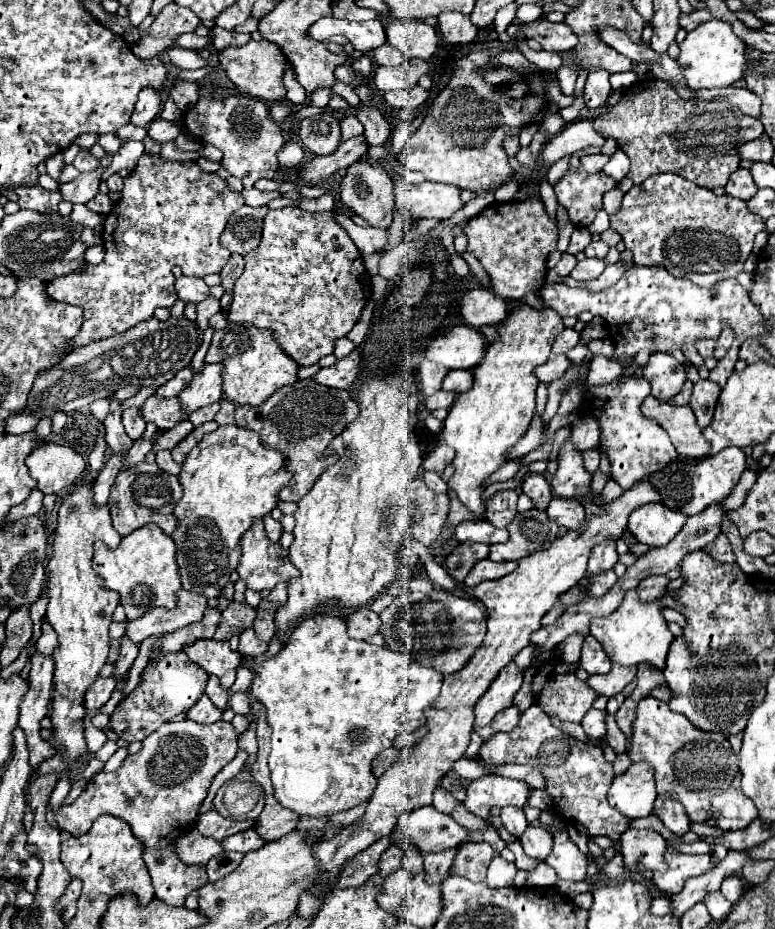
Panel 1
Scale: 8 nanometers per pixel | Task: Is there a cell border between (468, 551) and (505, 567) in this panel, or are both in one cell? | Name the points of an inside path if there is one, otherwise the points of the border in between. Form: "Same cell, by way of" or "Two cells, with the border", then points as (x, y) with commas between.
Two cells, with the border (463, 586), (471, 568), (479, 560), (489, 557)

